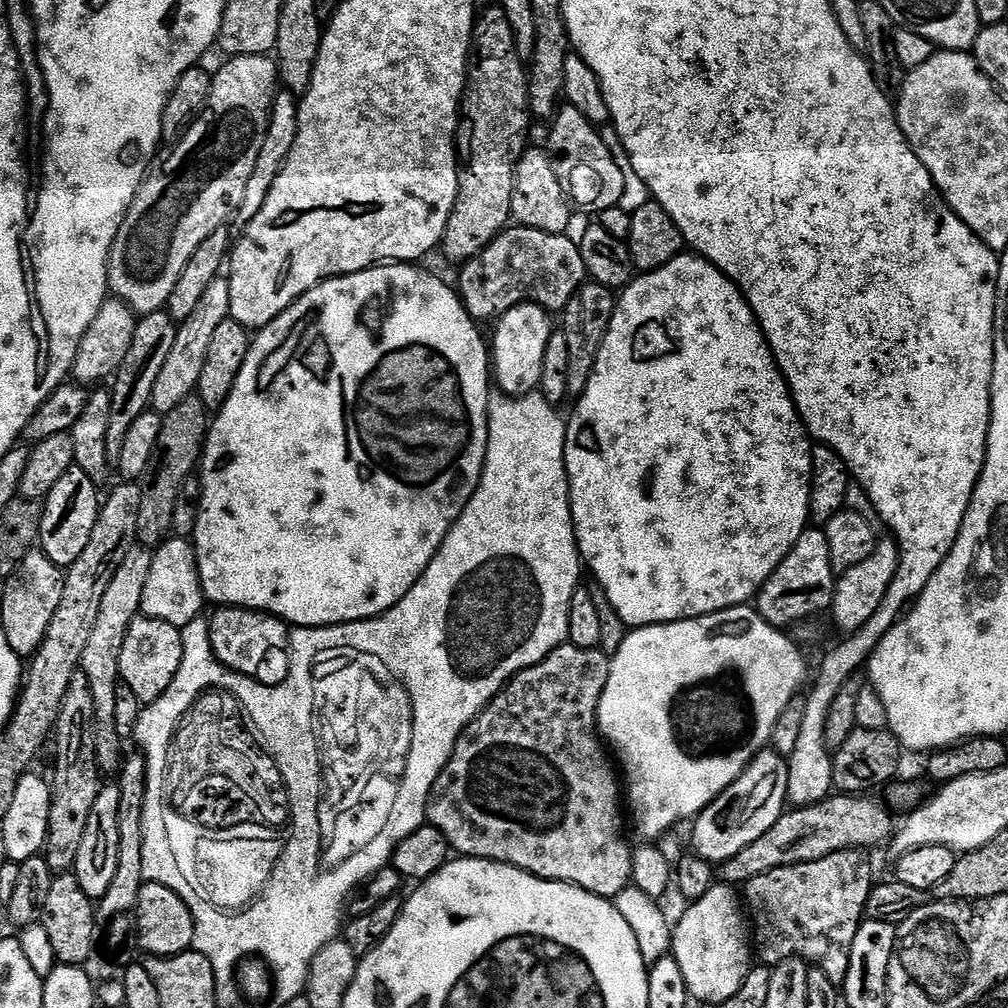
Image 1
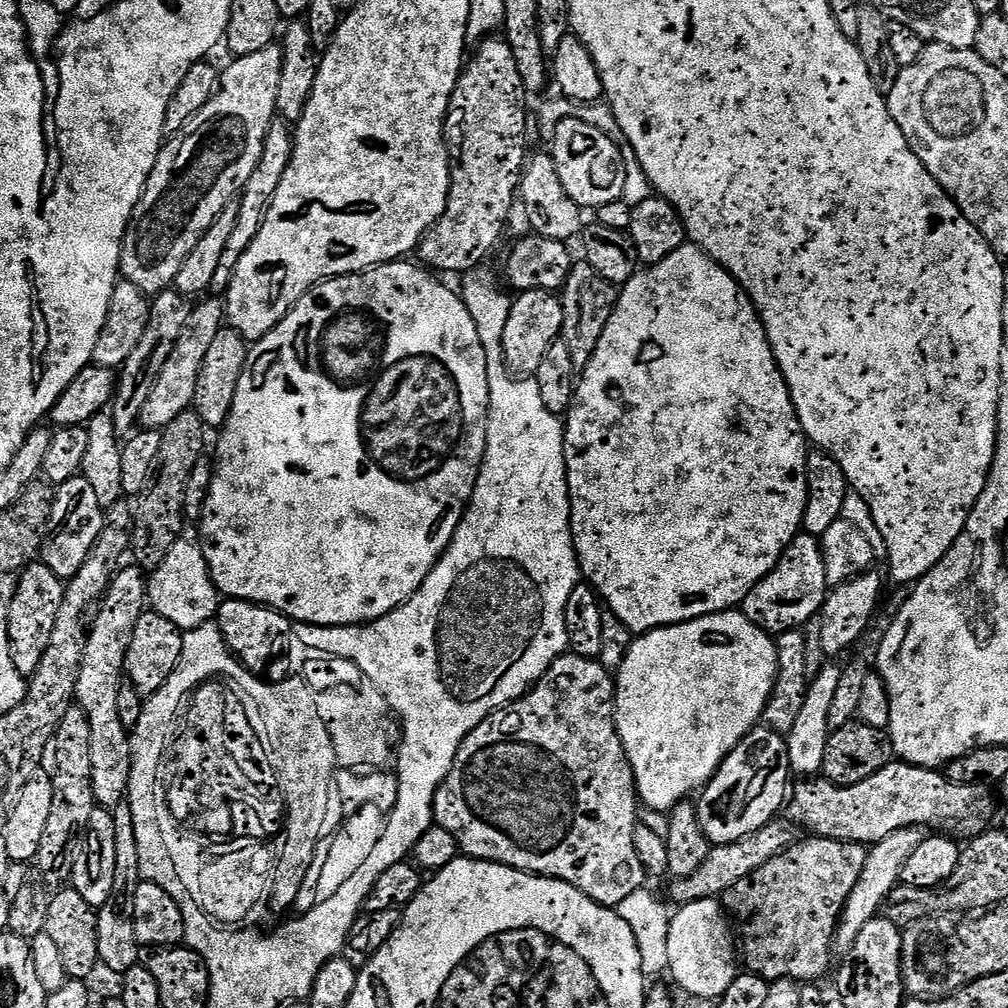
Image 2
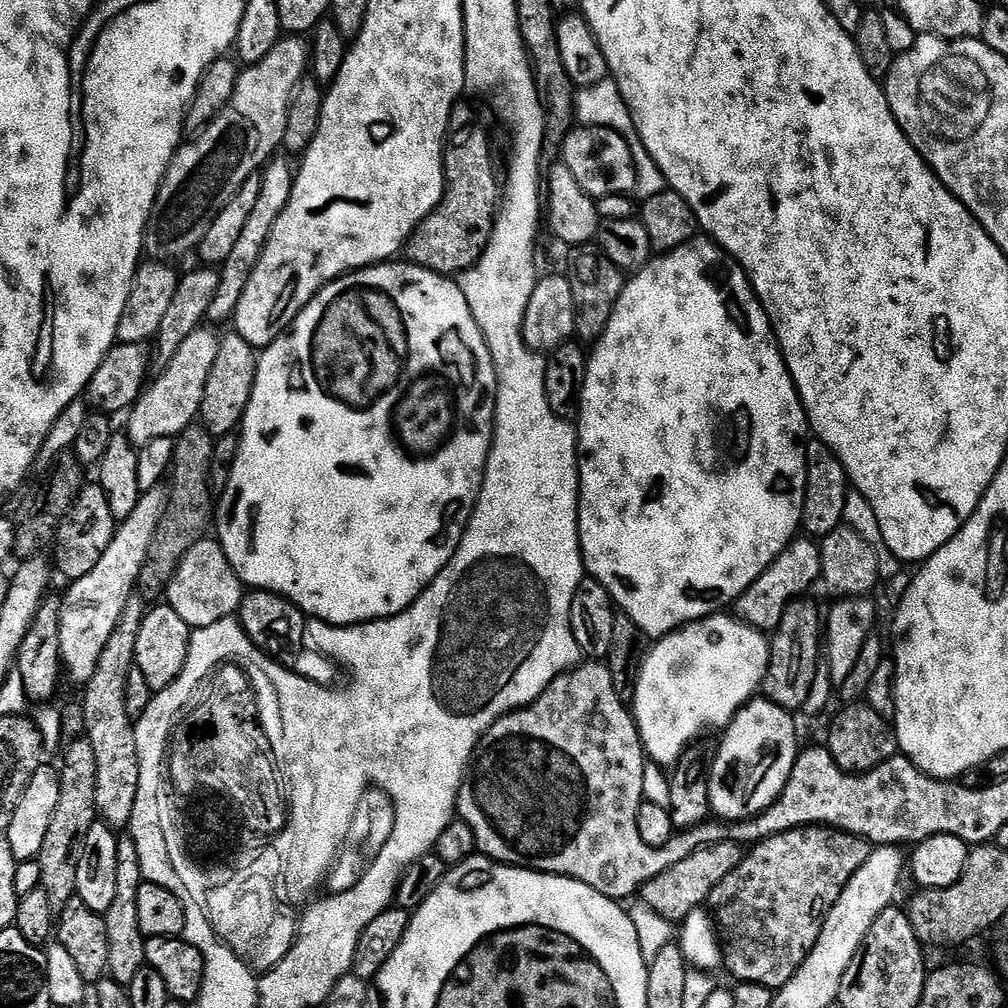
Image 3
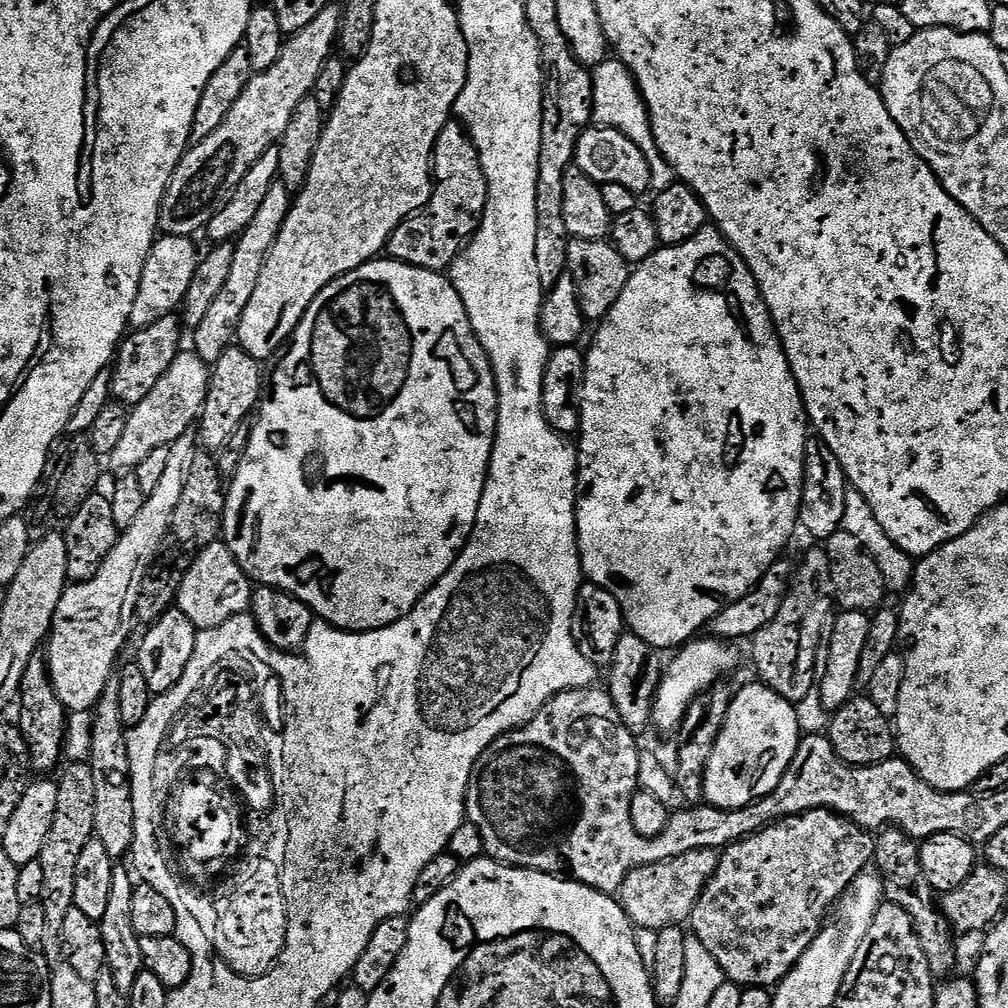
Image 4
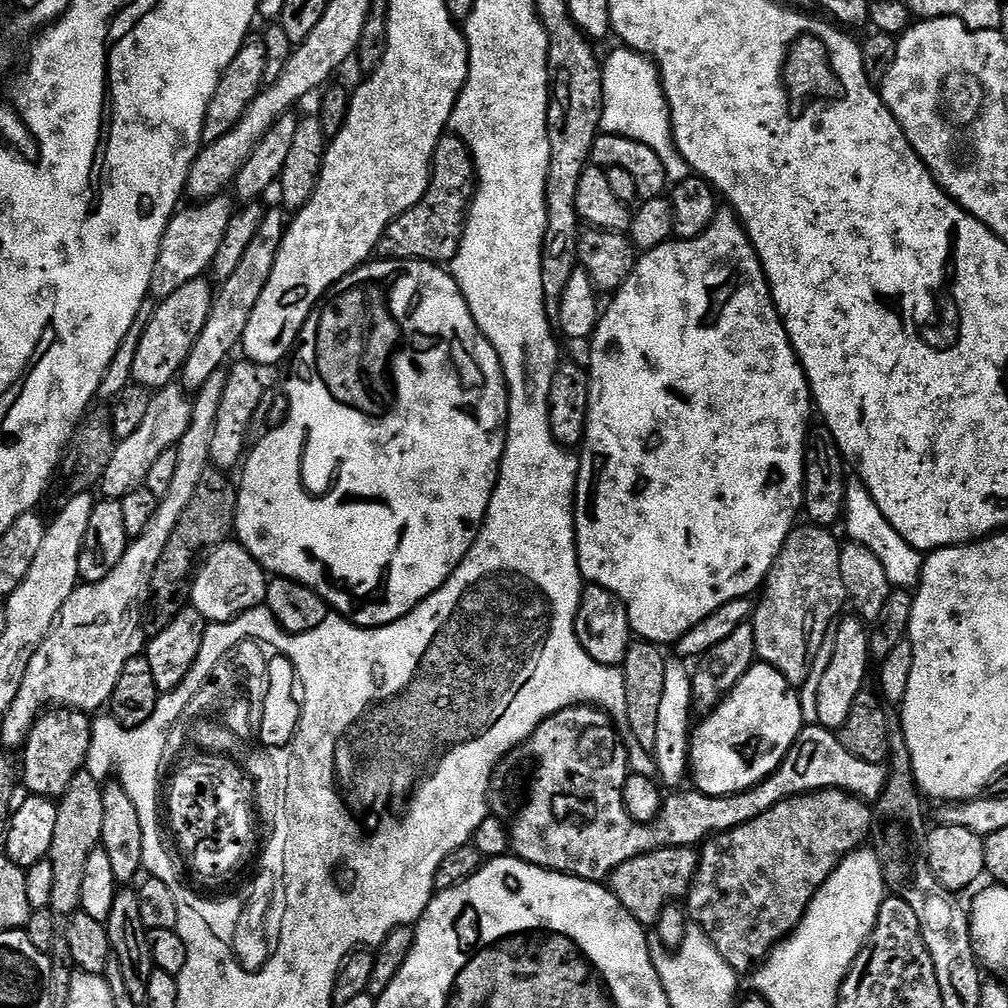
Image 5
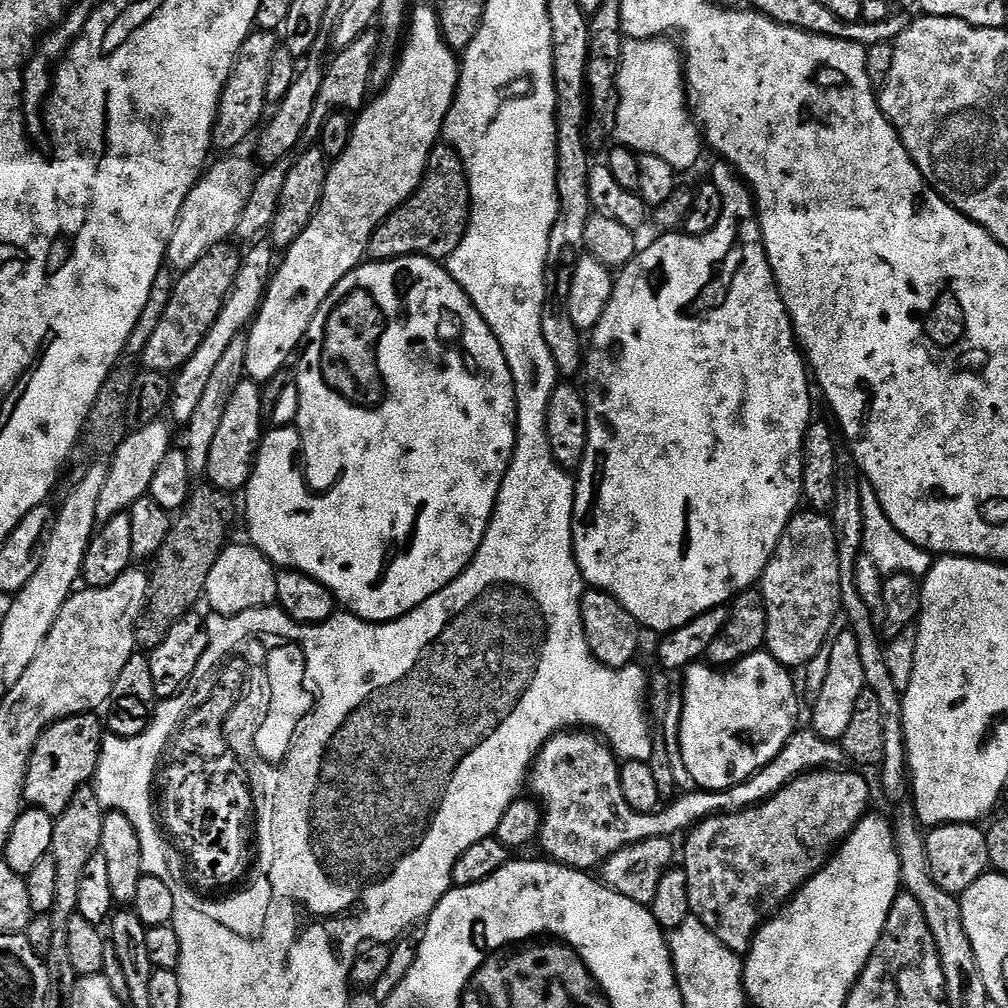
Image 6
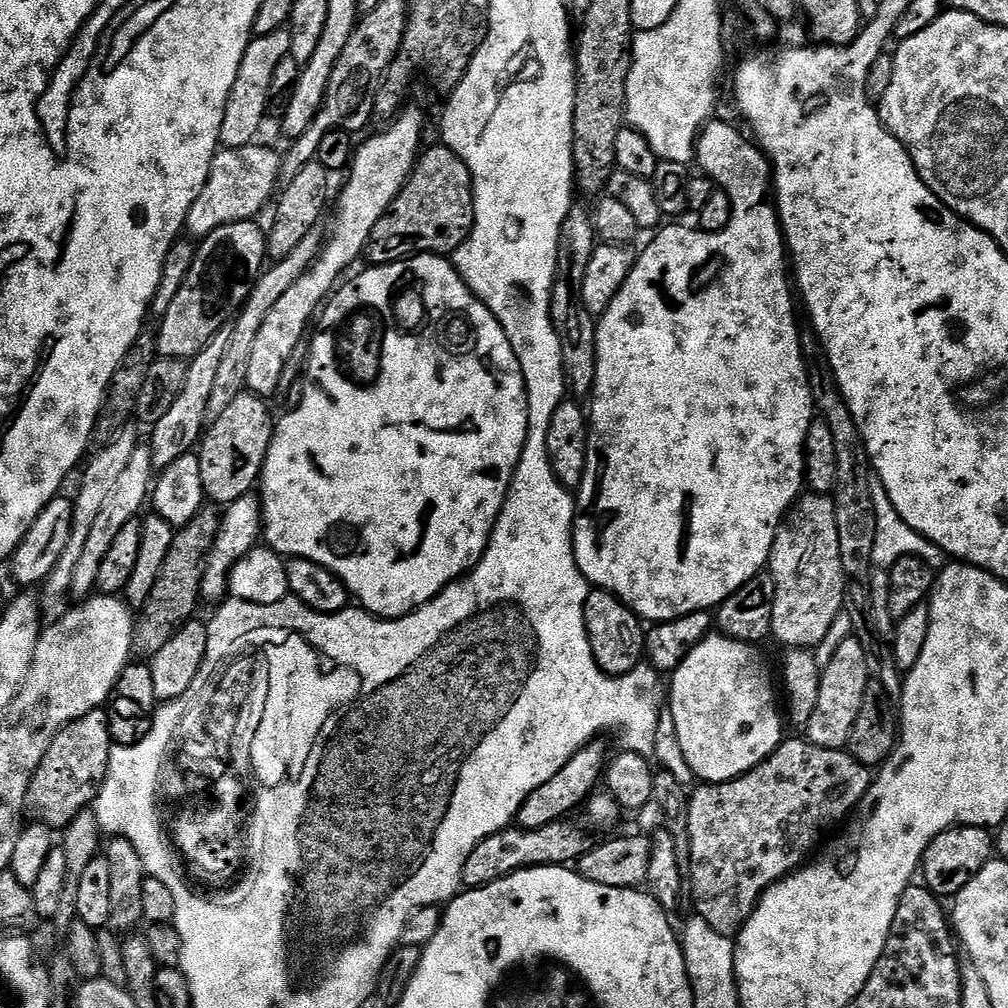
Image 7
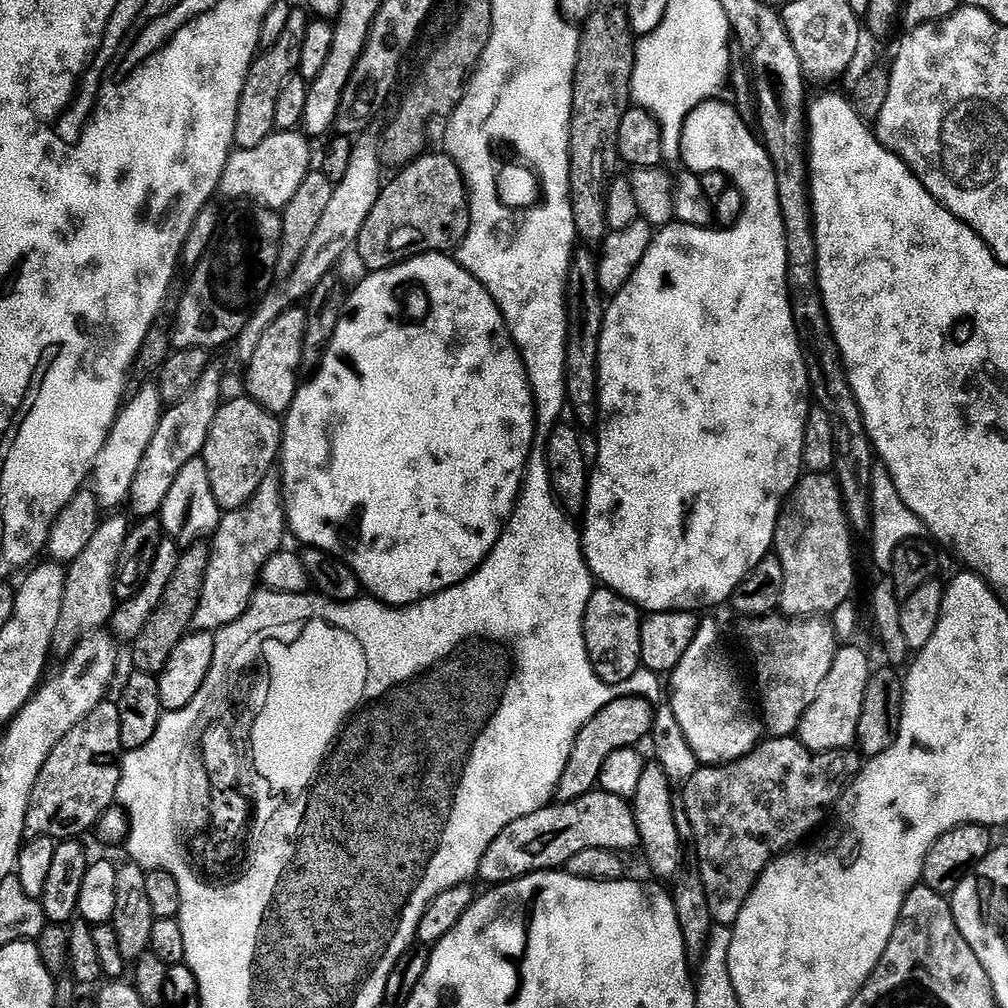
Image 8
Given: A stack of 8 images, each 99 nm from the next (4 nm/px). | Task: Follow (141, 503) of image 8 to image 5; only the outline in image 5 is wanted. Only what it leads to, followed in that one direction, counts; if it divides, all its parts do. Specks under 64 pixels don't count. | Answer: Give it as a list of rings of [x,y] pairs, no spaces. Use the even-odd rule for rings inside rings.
[[[261,234],[250,242],[250,250],[242,254],[242,262],[238,262],[238,270],[230,274],[228,280],[219,285],[212,301],[212,313],[198,338],[198,342],[190,350],[182,369],[182,384],[189,393],[199,392],[206,382],[210,382],[210,374],[214,370],[225,367],[229,363],[228,355],[241,347],[246,326],[250,322],[250,314],[254,314],[254,306],[258,306],[258,298],[262,298],[262,290],[266,290],[266,282],[270,282],[270,270],[276,265],[277,237]]]

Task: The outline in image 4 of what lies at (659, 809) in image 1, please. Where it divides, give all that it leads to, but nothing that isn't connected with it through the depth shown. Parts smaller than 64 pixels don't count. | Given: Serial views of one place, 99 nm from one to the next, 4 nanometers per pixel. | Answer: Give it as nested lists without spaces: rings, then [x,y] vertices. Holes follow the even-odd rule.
[[[707,638],[708,640],[693,639],[683,645],[675,653],[672,661],[668,660],[663,669],[663,676],[660,688],[657,691],[653,702],[653,712],[651,723],[657,728],[660,727],[668,732],[671,728],[678,728],[683,725],[684,716],[692,704],[693,698],[711,688],[713,684],[723,681],[727,672],[732,672],[736,668],[736,652],[731,643]]]

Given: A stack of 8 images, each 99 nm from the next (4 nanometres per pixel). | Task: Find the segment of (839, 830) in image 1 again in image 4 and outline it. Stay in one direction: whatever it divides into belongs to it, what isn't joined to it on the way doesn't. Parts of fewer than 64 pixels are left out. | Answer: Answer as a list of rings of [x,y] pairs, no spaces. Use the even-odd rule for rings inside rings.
[[[714,848],[702,850],[690,850],[678,858],[670,858],[666,862],[654,862],[650,866],[638,866],[638,870],[630,870],[622,882],[618,899],[624,907],[624,913],[628,915],[637,929],[645,928],[649,934],[662,931],[663,928],[679,928],[687,925],[692,918],[692,911],[698,902],[698,898],[704,893],[704,888],[710,882],[714,870],[718,870],[720,852]]]

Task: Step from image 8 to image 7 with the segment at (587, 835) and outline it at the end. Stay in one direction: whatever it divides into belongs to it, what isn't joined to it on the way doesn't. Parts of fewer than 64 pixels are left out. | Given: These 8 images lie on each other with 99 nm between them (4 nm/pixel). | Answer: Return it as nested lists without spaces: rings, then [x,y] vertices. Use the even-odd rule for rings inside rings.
[[[567,819],[554,822],[550,826],[542,826],[538,830],[525,832],[519,826],[509,826],[502,832],[488,836],[474,850],[470,850],[470,858],[466,858],[466,866],[462,866],[462,884],[465,889],[481,888],[494,883],[511,872],[521,868],[546,868],[549,866],[568,866],[579,861],[588,851],[590,840],[584,837],[584,832]]]

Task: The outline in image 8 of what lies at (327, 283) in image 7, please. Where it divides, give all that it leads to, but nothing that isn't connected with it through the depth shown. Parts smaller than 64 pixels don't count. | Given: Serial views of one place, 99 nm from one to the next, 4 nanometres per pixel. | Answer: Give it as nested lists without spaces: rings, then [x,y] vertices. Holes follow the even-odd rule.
[[[297,306],[286,310],[262,334],[262,342],[258,342],[258,350],[254,350],[254,358],[246,366],[248,372],[247,395],[257,400],[267,412],[287,413],[288,407],[294,402],[296,389],[301,383],[300,362],[303,359],[304,331],[307,328],[308,313],[303,307]]]

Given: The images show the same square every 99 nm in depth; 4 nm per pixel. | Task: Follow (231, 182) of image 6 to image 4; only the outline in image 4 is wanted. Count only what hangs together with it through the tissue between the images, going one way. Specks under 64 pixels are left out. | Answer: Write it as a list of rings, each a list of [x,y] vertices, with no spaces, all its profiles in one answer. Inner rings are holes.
[[[161,235],[152,245],[146,258],[146,266],[142,270],[140,289],[130,310],[128,323],[133,329],[150,326],[162,318],[173,315],[181,307],[194,278],[194,270],[198,270],[202,259],[201,253],[187,252],[184,244],[183,239]]]

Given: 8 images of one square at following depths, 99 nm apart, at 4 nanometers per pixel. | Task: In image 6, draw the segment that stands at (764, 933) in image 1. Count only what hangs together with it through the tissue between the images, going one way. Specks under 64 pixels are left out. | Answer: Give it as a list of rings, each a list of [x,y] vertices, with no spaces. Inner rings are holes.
[[[837,766],[835,768],[817,768],[814,772],[803,772],[782,790],[778,790],[778,794],[774,794],[769,800],[763,800],[761,804],[756,804],[753,808],[744,808],[741,812],[721,812],[719,816],[706,818],[687,833],[688,841],[685,842],[684,848],[682,844],[682,860],[684,856],[682,870],[686,874],[686,886],[690,890],[690,910],[692,915],[698,918],[698,922],[702,922],[702,926],[706,926],[706,930],[710,930],[710,934],[714,934],[714,938],[718,938],[718,942],[722,942],[722,946],[726,946],[738,954],[749,952],[752,949],[752,940],[764,925],[764,921],[772,919],[785,904],[791,901],[810,877],[823,870],[825,864],[832,859],[836,849],[843,844],[844,839],[861,823],[860,819],[867,814],[868,803],[872,800],[872,788],[868,785],[866,777],[859,776],[856,772],[843,772],[842,769],[843,767]]]

